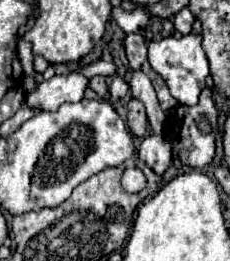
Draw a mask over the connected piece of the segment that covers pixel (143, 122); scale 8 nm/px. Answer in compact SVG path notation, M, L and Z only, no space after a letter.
M133 98L133 100L129 102L127 110L129 110L129 114L127 114L127 124L129 124L133 136L137 136L137 138L145 136L145 132L147 132L147 114L145 114L145 106L143 106L139 100Z

